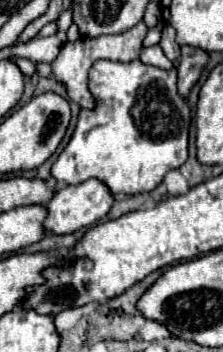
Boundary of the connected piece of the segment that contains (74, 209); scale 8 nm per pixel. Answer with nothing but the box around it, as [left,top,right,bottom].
[43,179,113,235]

